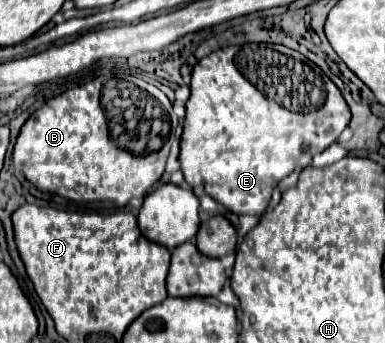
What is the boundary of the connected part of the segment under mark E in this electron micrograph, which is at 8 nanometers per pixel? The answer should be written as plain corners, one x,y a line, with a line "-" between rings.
244,44
244,46
228,46
222,48
218,52
212,52
210,56
202,58
194,70
192,70
192,84
190,84
190,98
186,102
186,120
184,120
184,132
182,132
182,140
180,140
180,170
186,178
186,182
190,186
204,186
204,192
214,198
216,202
220,202
226,210
234,212
234,214
254,214
260,216
268,204
270,204
270,196
272,190
278,186
278,182
288,176
290,172
294,172
300,166
308,166
314,158
314,154
326,150
338,136
340,132
348,126
350,122
350,108
344,102
340,90
336,88
336,84
332,80
326,78
326,74
322,70
318,70
318,66
314,62
310,62
304,54
294,52
290,48
284,48
280,44

